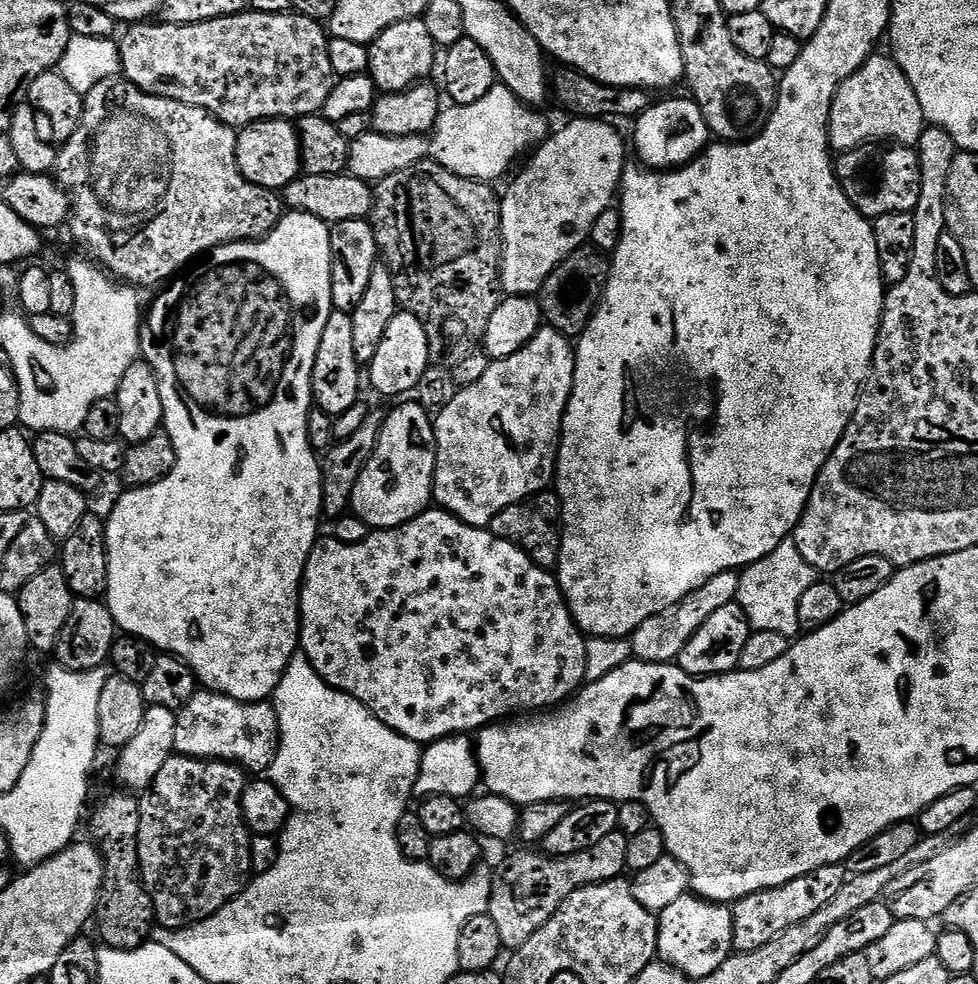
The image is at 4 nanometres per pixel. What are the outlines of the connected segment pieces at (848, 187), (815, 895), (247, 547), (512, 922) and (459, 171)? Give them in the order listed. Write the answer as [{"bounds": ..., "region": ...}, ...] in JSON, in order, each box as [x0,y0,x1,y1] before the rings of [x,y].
[{"bounds":[834,142,922,218],"region":[[[884,142],[863,144],[861,148],[839,153],[835,157],[834,167],[836,180],[842,186],[846,198],[850,198],[853,206],[864,216],[875,218],[891,212],[913,212],[918,206],[922,174],[920,173],[920,154],[915,147],[902,144],[889,146]]]},{"bounds":[731,864,849,952],"region":[[[844,864],[822,866],[818,870],[810,870],[810,874],[802,874],[802,878],[794,878],[777,888],[767,888],[761,892],[750,894],[731,905],[734,918],[733,949],[736,952],[759,950],[766,942],[778,938],[782,930],[790,930],[790,926],[798,926],[798,922],[806,922],[822,906],[826,906],[838,895],[838,890],[849,878],[849,871]]]},{"bounds":[104,211,332,704],"region":[[[289,211],[280,217],[280,221],[274,226],[274,230],[260,240],[242,240],[238,244],[221,244],[220,247],[212,249],[207,257],[208,264],[201,263],[196,273],[189,280],[177,279],[171,286],[165,287],[160,297],[152,304],[152,309],[147,309],[146,323],[140,329],[140,356],[146,361],[149,368],[156,375],[158,390],[162,394],[162,406],[164,407],[164,418],[166,421],[166,435],[172,440],[176,447],[176,464],[172,467],[172,473],[165,476],[163,480],[153,484],[142,484],[129,487],[129,492],[124,492],[116,500],[116,505],[112,508],[112,513],[107,513],[104,537],[108,543],[108,591],[106,593],[106,603],[112,616],[116,620],[116,627],[121,633],[137,636],[146,642],[150,642],[161,653],[179,656],[194,670],[197,681],[207,691],[221,692],[223,696],[229,696],[235,700],[241,700],[247,704],[258,704],[267,701],[273,695],[278,686],[278,682],[283,678],[286,666],[298,651],[300,643],[300,586],[304,583],[304,567],[308,561],[308,556],[312,553],[318,539],[316,527],[322,521],[322,478],[320,477],[321,461],[317,453],[312,451],[308,441],[308,414],[314,407],[312,399],[312,375],[314,374],[314,362],[318,358],[318,342],[322,342],[322,330],[332,313],[332,247],[330,238],[332,233],[329,225],[324,221],[314,218],[305,212]]]},{"bounds":[486,830,628,949],"region":[[[617,830],[578,856],[549,856],[536,850],[520,850],[524,852],[514,853],[500,869],[495,869],[486,915],[494,918],[505,949],[522,947],[535,932],[542,930],[574,890],[587,884],[621,879],[626,872],[627,845],[628,837]]]},{"bounds":[430,82,550,182],"region":[[[496,82],[478,102],[448,106],[441,111],[430,133],[431,159],[455,176],[496,182],[516,156],[548,139],[550,127],[536,112],[539,111],[524,105],[504,84]]]}]

